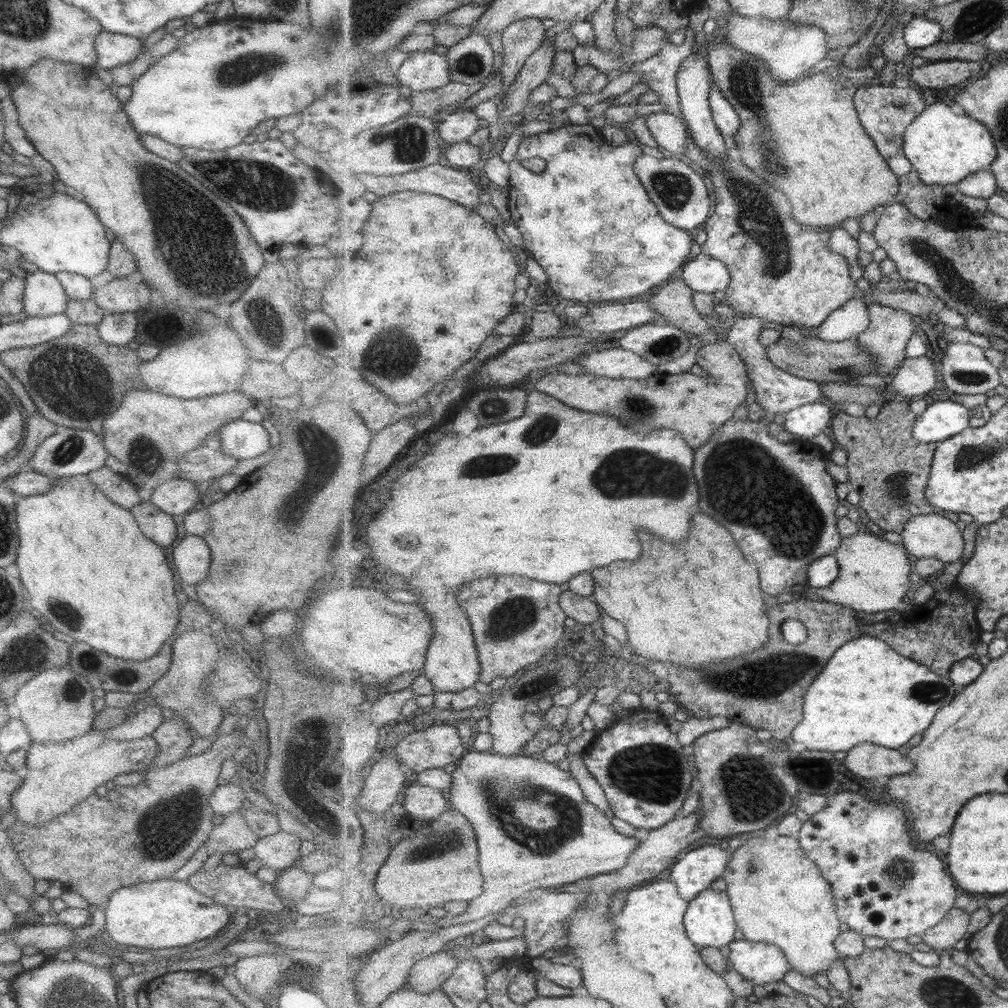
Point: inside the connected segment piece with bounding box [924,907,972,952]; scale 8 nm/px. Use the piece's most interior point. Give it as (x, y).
(954, 927)

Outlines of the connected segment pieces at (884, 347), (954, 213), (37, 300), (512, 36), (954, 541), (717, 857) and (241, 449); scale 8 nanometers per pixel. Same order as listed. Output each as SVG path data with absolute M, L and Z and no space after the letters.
M874 301L869 308L871 312L872 325L862 333L858 338L859 346L868 352L872 357L878 360L878 374L888 377L889 373L905 362L908 346L911 345L912 336L918 333L918 322L915 320L914 314L906 312L906 310L898 310L891 306L886 306Z
M916 168L910 174L900 177L900 184L901 190L896 201L906 204L917 218L957 232L968 230L962 223L967 210L946 194L946 186L926 184Z
M42 270L28 273L24 291L24 312L26 316L43 317L64 313L69 296L55 274Z
M526 18L511 24L504 31L503 38L506 44L506 54L502 71L503 89L494 99L496 105L504 105L509 91L518 81L520 74L525 70L530 57L540 49L546 40L548 28L540 18Z
M942 513L912 518L902 535L913 559L936 558L949 565L960 561L966 552L962 528Z
M706 846L686 852L673 866L670 878L678 883L682 896L692 902L720 878L730 864L727 848Z
M242 418L233 420L220 430L220 445L226 456L247 459L270 449L271 436L262 423Z

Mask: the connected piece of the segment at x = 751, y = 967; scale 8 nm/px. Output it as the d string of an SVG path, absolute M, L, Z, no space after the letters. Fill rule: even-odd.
M745 938L734 941L730 948L733 968L758 986L780 982L793 970L786 952L777 944L757 943Z

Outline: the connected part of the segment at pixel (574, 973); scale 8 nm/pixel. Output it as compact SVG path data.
M540 957L533 959L532 966L535 970L542 972L546 978L550 978L566 988L578 988L585 982L584 972L582 972L580 965L575 962L569 965L559 964L548 958Z

